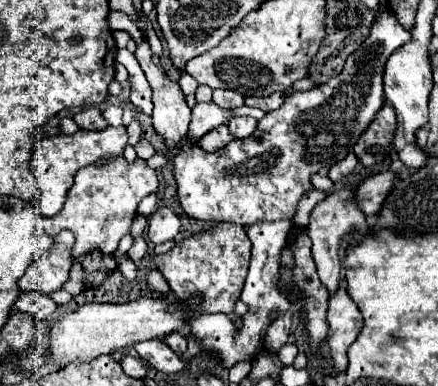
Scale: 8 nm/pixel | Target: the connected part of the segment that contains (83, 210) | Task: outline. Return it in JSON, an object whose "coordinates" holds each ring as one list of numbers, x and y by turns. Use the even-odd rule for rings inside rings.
{"coordinates":[[124,156,108,159,101,165,88,165,76,173,74,185,66,197,62,211,54,217,42,217,46,233,58,235,62,229,70,229,76,235,72,259,80,261,90,249,100,249,102,253,114,253,118,241,130,231,132,215,136,213,138,203,158,189,158,173,148,167,146,159,136,159,128,163]]}

